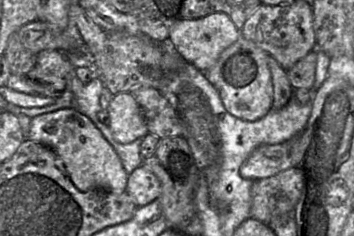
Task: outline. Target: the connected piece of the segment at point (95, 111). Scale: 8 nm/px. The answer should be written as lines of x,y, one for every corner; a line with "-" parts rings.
101,78
86,83
80,92
72,92
73,106
63,108
74,108
74,110
86,115
94,123
101,121
103,124
108,125
107,111
102,110
100,105
100,96
104,87

